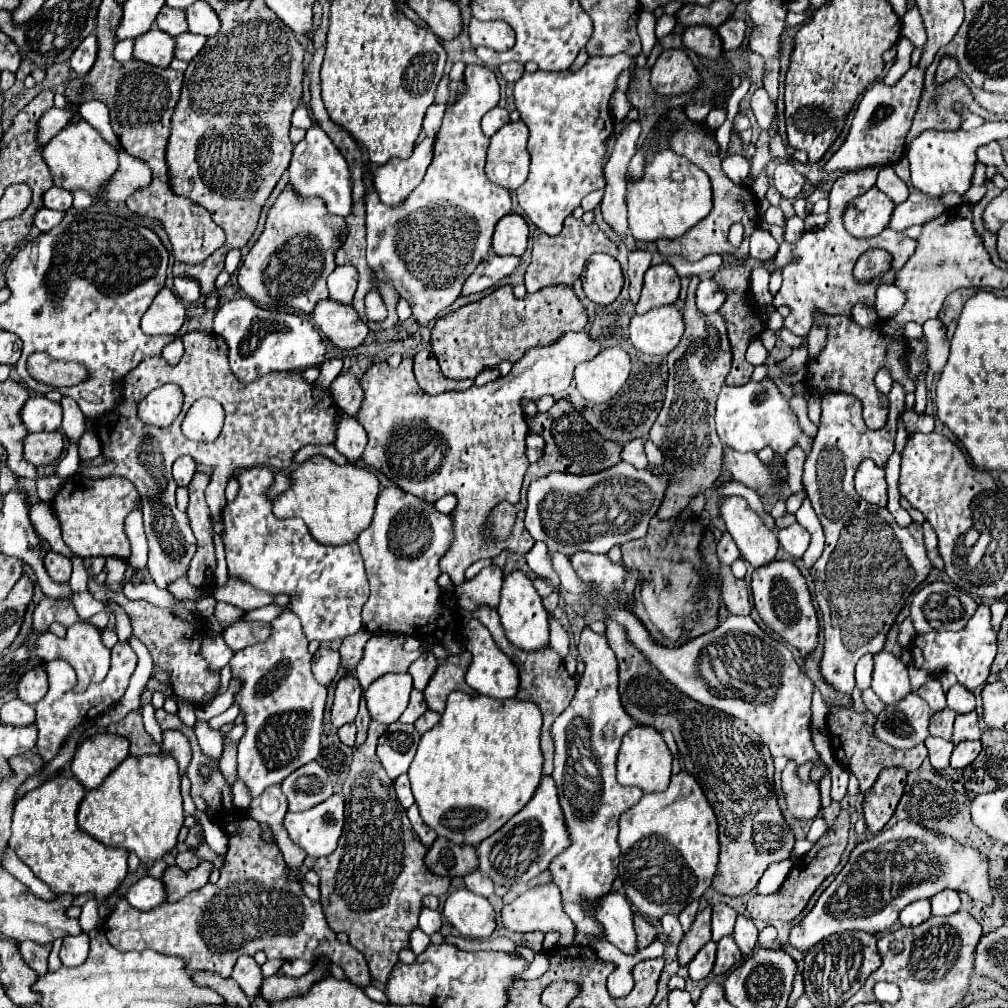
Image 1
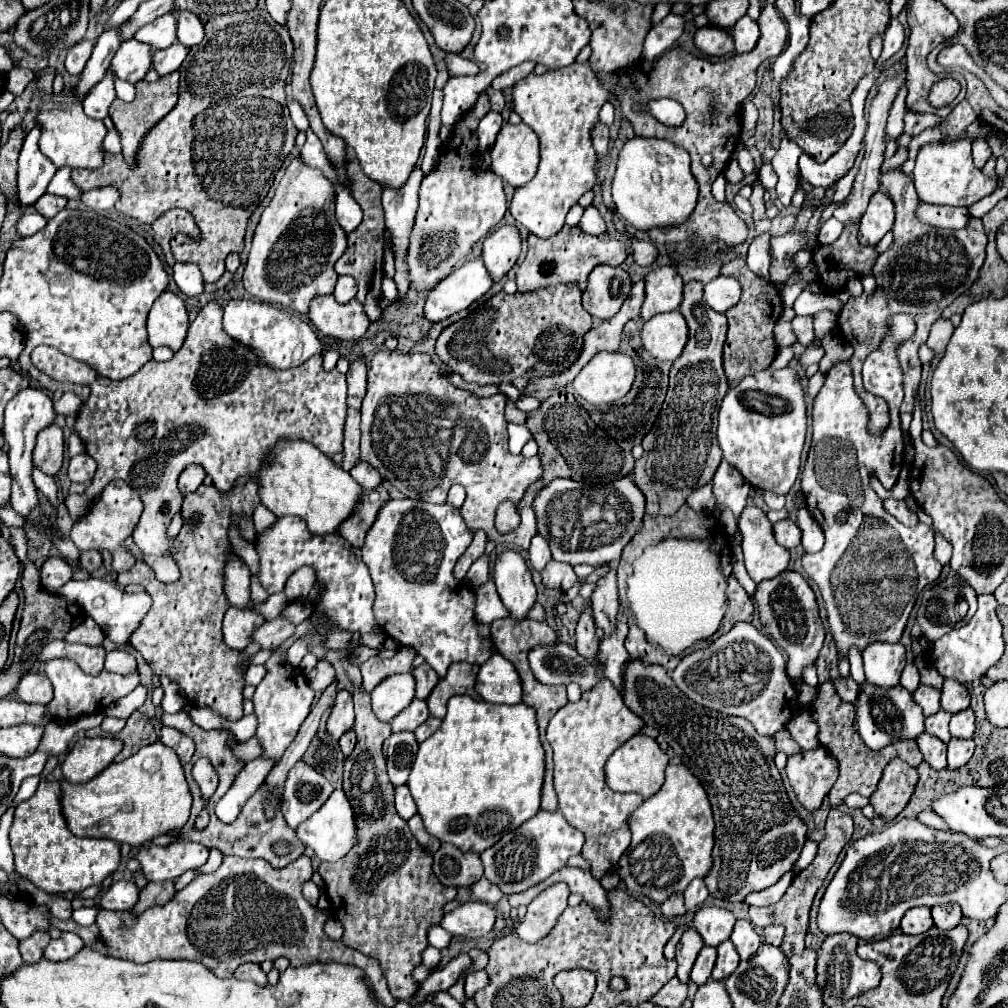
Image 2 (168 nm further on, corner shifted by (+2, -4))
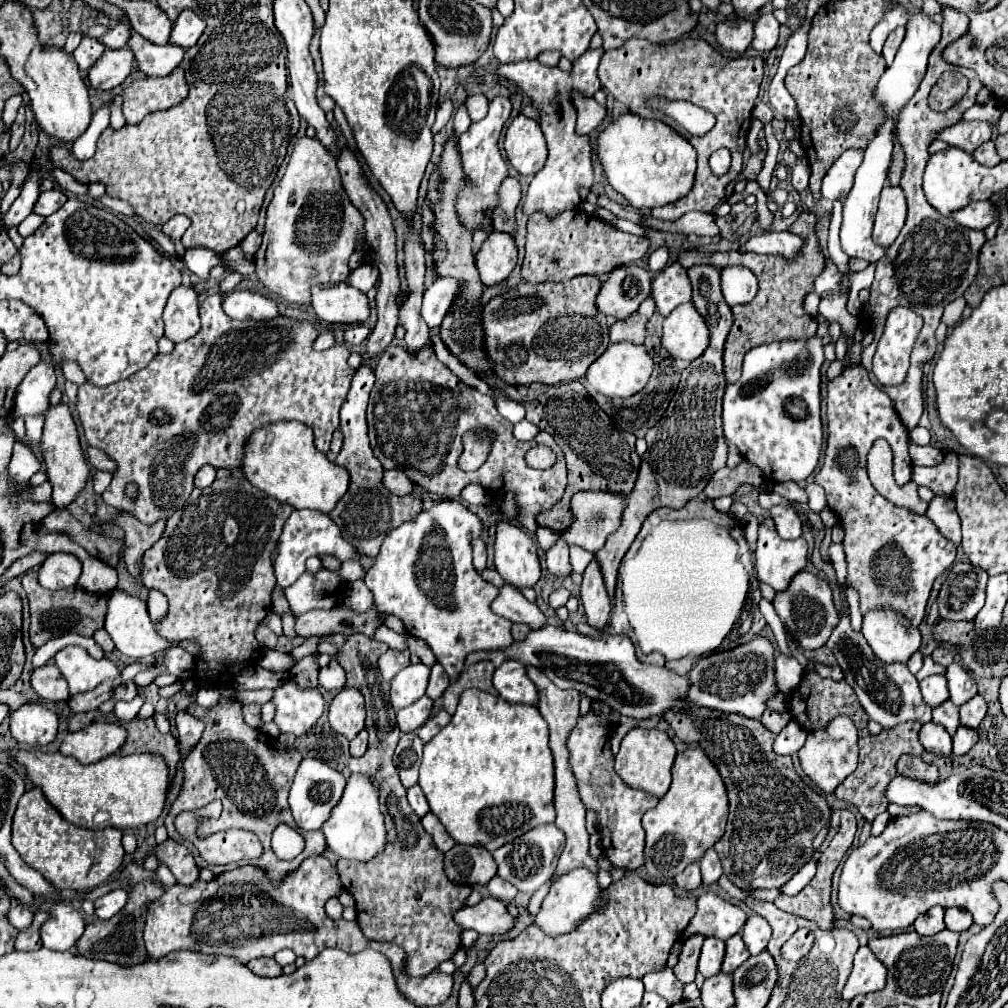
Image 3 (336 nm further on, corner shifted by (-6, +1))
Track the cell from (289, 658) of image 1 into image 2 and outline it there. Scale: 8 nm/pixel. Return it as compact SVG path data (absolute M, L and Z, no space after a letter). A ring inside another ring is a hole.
M273 654L265 662L265 666L267 666L267 676L257 686L255 696L253 696L255 714L259 718L257 738L261 740L263 750L265 750L263 756L271 756L271 758L275 758L275 762L279 762L281 754L293 742L303 720L307 718L315 692L311 690L311 686L307 686L305 676L301 676L297 668L291 668L291 664L287 664L285 654Z

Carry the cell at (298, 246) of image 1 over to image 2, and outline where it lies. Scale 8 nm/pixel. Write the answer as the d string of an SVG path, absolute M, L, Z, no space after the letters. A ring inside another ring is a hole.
M293 158L275 190L275 196L271 198L269 206L263 210L259 218L249 260L245 264L243 286L251 296L255 296L261 302L269 302L273 306L281 306L297 314L307 314L309 302L315 296L333 292L337 282L337 272L333 270L333 266L341 258L345 248L347 234L335 218L335 186L329 178L323 176L321 170L307 166L301 158Z

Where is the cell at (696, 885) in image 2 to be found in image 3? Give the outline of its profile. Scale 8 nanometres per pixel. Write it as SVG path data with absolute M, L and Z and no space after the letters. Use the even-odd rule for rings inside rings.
M709 849L705 853L705 857L699 861L701 865L701 875L703 875L703 885L709 887L709 885L715 885L721 877L721 863L719 863L719 857L713 849Z

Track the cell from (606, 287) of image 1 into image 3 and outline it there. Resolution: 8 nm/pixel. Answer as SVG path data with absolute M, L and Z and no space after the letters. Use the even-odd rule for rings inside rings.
M639 265L617 267L601 285L597 309L603 315L625 319L651 293L651 275Z

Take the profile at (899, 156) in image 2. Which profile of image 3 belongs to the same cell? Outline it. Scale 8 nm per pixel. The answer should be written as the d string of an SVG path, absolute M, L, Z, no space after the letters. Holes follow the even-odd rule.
M969 121L969 123L955 123L951 127L945 127L935 135L935 139L945 141L947 145L961 147L969 153L973 153L981 143L989 141L993 135L993 127L989 121Z

